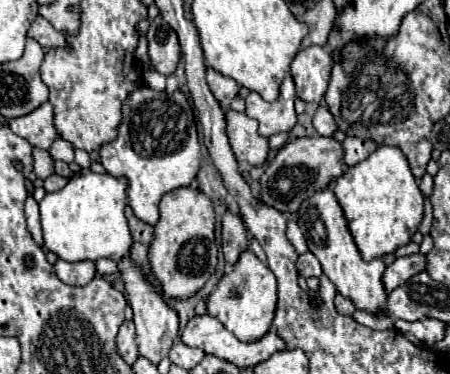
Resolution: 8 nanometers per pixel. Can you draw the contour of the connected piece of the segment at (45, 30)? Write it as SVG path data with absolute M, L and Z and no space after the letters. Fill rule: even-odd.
M39 16L39 18L31 24L27 36L33 38L33 40L37 40L39 46L45 48L45 50L55 48L55 46L65 46L65 38L63 38L63 34L57 32L57 30L53 28L53 24L47 22L43 16Z

